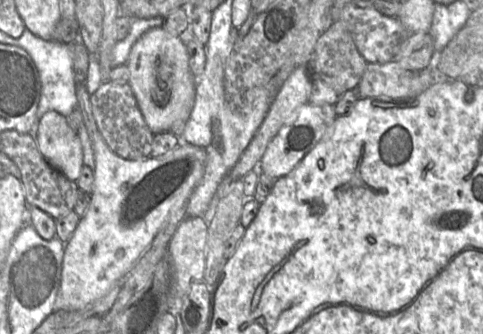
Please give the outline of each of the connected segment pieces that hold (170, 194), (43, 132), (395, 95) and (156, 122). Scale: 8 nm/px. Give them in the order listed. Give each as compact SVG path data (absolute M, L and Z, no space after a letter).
M76 83L78 108L91 140L95 167L91 202L65 244L61 285L55 311L76 311L95 302L133 266L174 210L185 206L199 184L206 150L181 143L161 157L127 160L115 154L97 128L86 85Z
M53 110L46 112L38 120L36 142L40 153L53 168L71 181L78 180L84 165L83 150L67 117Z
M396 61L367 63L357 89L361 98L414 99L409 95L409 77L417 72L404 69Z
M162 27L148 30L133 44L126 65L130 73L128 83L144 120L153 134L169 132L178 119L189 120L195 103L196 78L190 70L186 45L179 36L170 35Z

